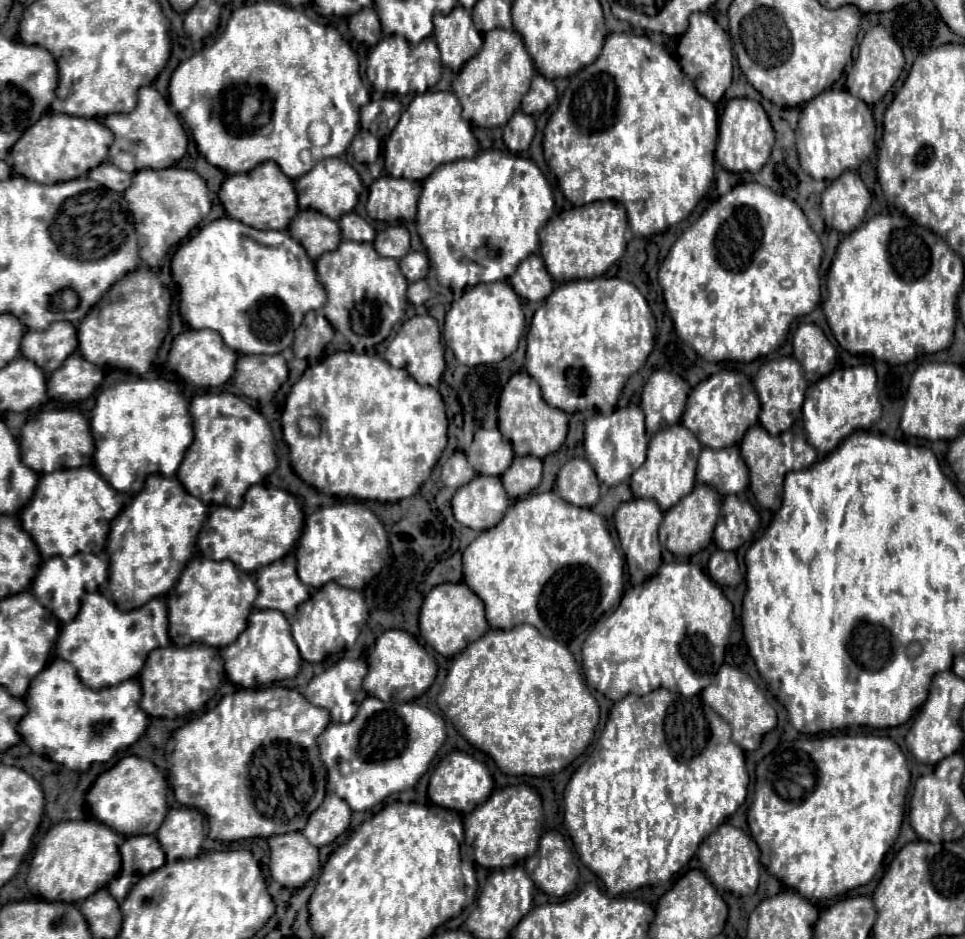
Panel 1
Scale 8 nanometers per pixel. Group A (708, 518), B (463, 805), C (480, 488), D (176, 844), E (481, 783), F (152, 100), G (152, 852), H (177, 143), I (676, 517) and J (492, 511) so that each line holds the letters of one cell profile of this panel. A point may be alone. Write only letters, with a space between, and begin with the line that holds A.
A I
B E
C J
D
F H
G

